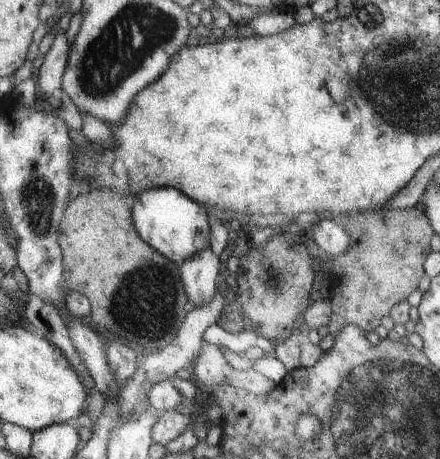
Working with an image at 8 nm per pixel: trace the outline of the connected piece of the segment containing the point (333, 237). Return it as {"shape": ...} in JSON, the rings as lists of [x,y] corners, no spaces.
{"shape":[[[335,220],[315,221],[311,226],[312,237],[328,255],[346,254],[352,246],[351,236],[345,226]]]}

